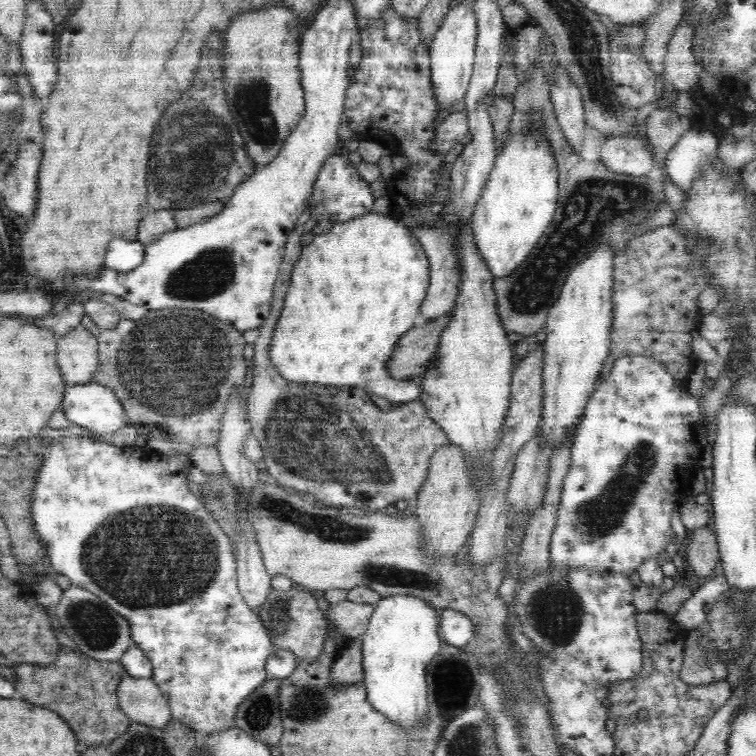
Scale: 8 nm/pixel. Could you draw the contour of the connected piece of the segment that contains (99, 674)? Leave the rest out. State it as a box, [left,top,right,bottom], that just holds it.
[11,647,132,748]

